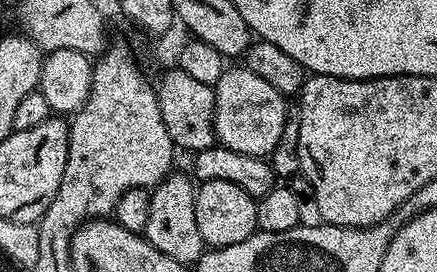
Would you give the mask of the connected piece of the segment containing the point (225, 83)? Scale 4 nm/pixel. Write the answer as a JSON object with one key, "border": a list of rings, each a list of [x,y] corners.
{"border":[[[246,66],[229,67],[214,85],[216,89],[216,139],[238,154],[267,157],[278,146],[284,126],[290,119],[285,97],[266,78],[258,78]]]}

